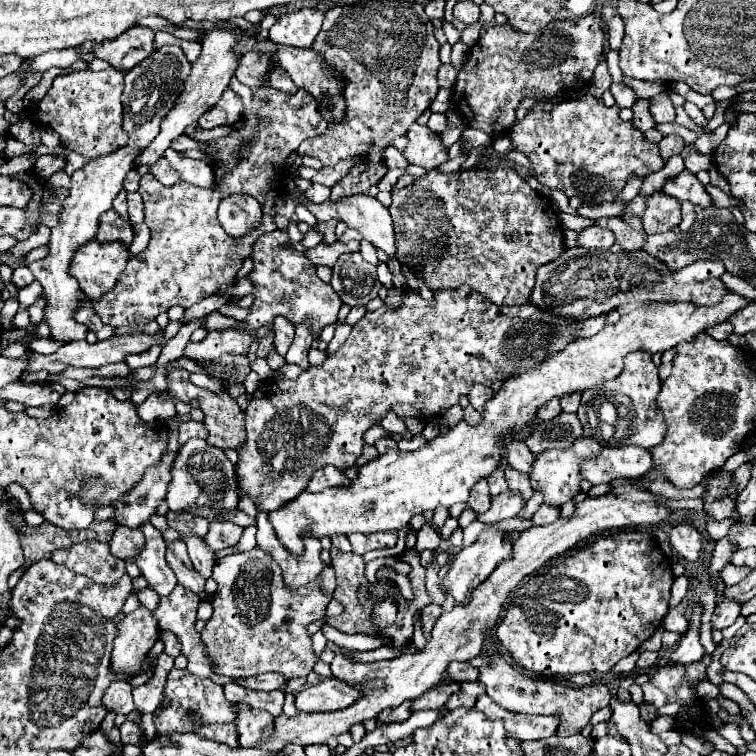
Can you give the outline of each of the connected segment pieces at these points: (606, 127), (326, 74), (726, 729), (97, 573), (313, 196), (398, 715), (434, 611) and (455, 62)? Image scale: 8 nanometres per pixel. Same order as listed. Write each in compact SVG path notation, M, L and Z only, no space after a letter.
M584 92L576 100L560 102L552 112L532 110L512 128L512 148L532 162L534 178L550 190L562 190L568 198L578 196L582 202L610 202L614 198L610 190L620 192L630 176L646 178L664 168L658 144L642 138L632 122L620 120L618 112L618 106L606 108L602 98Z
M242 36L240 38L240 44L236 48L240 54L246 54L250 50L258 50L258 52L268 52L270 58L274 62L278 62L280 68L284 68L294 84L302 90L306 90L308 94L312 94L316 98L316 104L318 104L318 110L324 112L328 108L332 108L332 116L324 116L324 120L328 120L330 124L336 124L336 122L344 122L346 118L346 102L342 98L342 92L344 92L344 86L346 86L346 78L342 78L334 68L328 68L328 64L322 60L322 56L318 52L314 52L312 48L292 48L292 46L278 46L278 44L272 44L270 40L266 42L256 42L256 38L250 38L250 36Z
M736 723L723 724L718 729L718 733L737 748L739 755L742 755L748 751L747 743L741 737Z
M86 540L86 542L74 544L68 550L54 552L52 560L104 586L116 584L126 572L124 570L126 562L110 556L110 546L98 540Z
M312 184L312 188L306 190L304 194L306 194L308 200L312 200L312 202L316 202L316 204L322 204L322 202L328 200L330 188L326 188L326 186L322 186L322 184Z
M406 700L406 704L400 704L398 708L386 708L386 712L382 712L382 716L378 716L378 724L390 724L390 722L404 722L410 718L412 714L412 702Z
M426 606L423 608L421 625L425 634L431 633L432 628L434 627L436 620L440 617L441 613L441 606Z
M458 42L458 44L454 44L452 47L452 53L451 53L451 64L456 68L456 70L460 70L462 68L462 64L465 64L469 51L468 46L464 46L462 42Z

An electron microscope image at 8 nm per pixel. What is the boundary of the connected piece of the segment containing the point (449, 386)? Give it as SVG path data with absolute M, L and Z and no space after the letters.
M468 286L438 290L434 292L432 304L420 294L406 290L404 304L398 310L382 306L354 324L348 340L324 364L310 366L310 370L296 380L260 382L260 388L252 394L244 410L246 440L238 450L240 460L236 464L240 494L250 494L254 504L264 512L278 510L306 488L316 470L328 464L338 470L350 468L362 454L362 434L386 416L388 406L400 418L432 420L458 404L458 398L468 394L474 384L492 386L494 382L542 364L548 354L558 352L574 340L570 334L576 332L576 328L576 322L556 318L552 312L532 304L496 306Z

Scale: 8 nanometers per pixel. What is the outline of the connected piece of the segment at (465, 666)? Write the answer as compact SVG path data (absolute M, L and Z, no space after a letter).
M450 662L446 672L454 682L472 682L478 678L478 670L472 668L468 662Z

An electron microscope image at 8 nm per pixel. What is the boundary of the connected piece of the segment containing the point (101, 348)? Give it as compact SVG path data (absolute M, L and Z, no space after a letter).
M160 330L156 336L148 336L148 334L122 334L122 336L114 336L114 338L108 338L104 342L96 342L96 344L88 344L86 340L78 340L78 342L70 342L70 344L64 344L58 352L50 354L50 356L44 356L44 354L32 354L30 356L30 366L28 366L28 372L40 372L40 370L48 370L50 374L56 374L56 372L62 372L64 368L68 366L90 366L90 368L98 368L98 366L104 366L104 364L114 364L114 362L122 362L128 354L138 354L138 352L144 352L148 346L154 346L162 340L162 334L164 330Z

